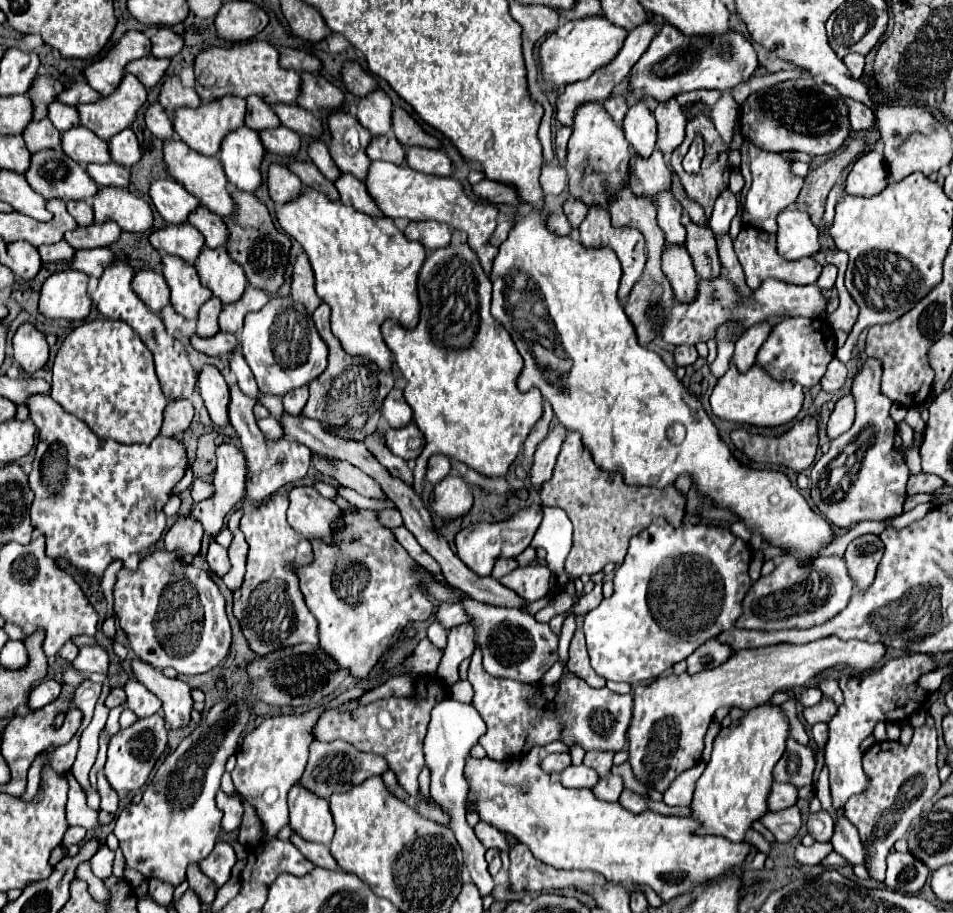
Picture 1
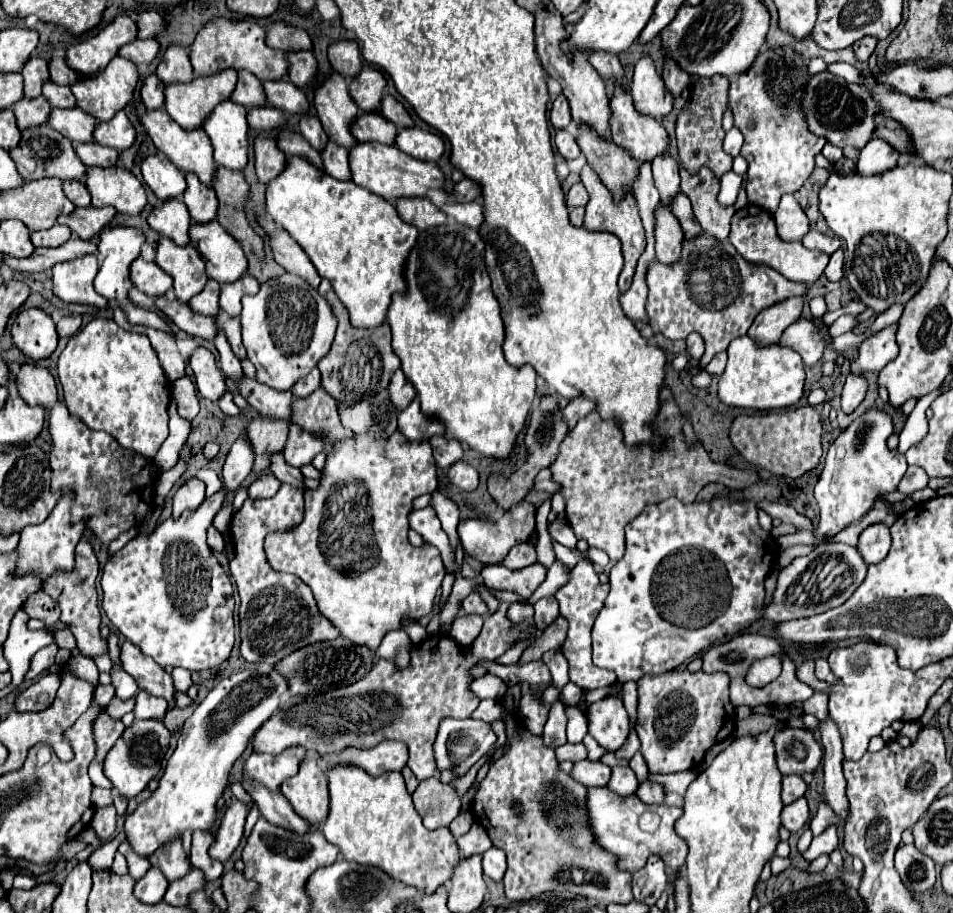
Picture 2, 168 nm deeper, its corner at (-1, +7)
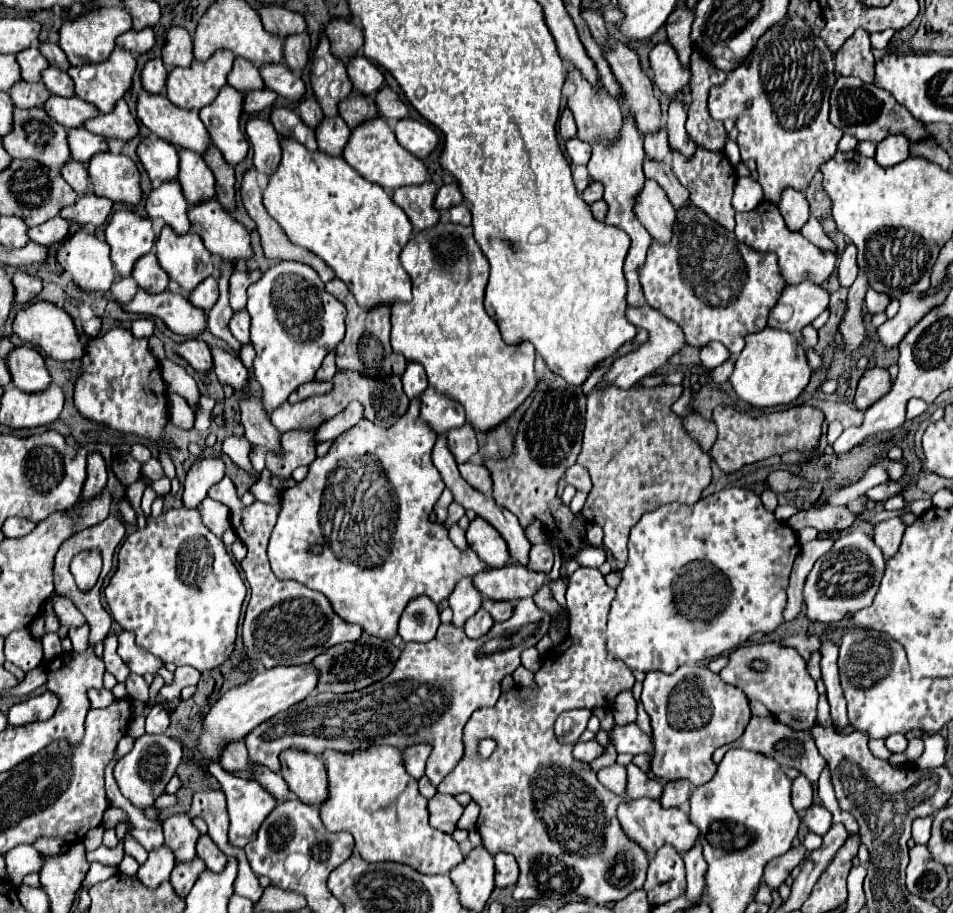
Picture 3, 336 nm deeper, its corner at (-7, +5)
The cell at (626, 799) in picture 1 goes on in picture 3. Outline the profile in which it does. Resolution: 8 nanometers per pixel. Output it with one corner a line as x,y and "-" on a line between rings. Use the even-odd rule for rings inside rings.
677,779
677,781
669,781
663,789
663,795
659,797
661,807
679,807
681,803
685,803
689,799
691,791
689,791
689,781
685,779

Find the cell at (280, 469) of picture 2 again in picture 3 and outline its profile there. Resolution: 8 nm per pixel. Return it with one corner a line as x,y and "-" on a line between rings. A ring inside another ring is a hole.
249,397
241,403
241,423
245,427
245,437
249,439
251,445
259,445
279,457
283,455
283,449
279,443
281,433
271,425
269,415
265,415
261,407
261,399

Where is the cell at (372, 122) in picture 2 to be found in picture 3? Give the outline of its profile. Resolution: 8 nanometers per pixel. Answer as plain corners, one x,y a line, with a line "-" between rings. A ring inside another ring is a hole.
353,93
349,99
339,103
339,115
343,117
343,121
347,123
349,129
381,117
379,111
377,111
375,99
373,97
361,97
357,93

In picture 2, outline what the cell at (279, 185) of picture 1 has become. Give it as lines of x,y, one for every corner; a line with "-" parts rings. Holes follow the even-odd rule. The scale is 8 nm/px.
257,135
253,141
253,151
255,151
255,173
261,183
269,183
271,179
275,179
275,175
279,175
279,171
285,169
287,157
281,153
275,139

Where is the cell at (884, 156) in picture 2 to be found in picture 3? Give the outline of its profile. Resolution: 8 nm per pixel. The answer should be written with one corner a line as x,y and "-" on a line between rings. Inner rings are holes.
891,135
889,139
883,139
877,143
875,161
881,167
893,167
909,157
909,139
903,135

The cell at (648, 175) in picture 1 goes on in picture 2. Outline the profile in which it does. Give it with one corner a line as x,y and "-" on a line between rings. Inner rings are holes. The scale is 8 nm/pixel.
615,85
615,89
611,89
611,93
609,93
609,107
611,107
611,121
609,121
611,137
617,145
625,147
635,159
651,161
657,155
667,151
667,147
669,147
667,131
661,127
659,121
655,121
653,117
645,117
643,113
639,113
635,109
629,89
623,89
623,85

